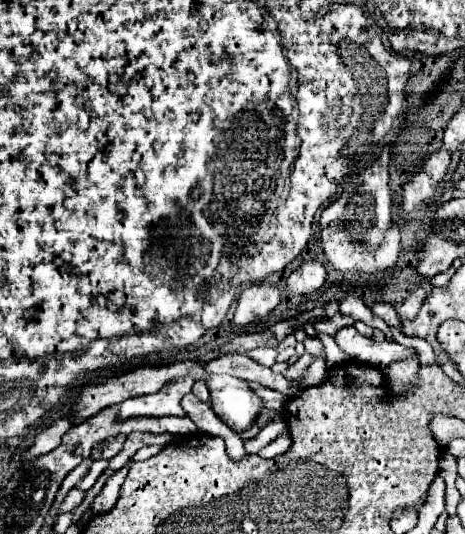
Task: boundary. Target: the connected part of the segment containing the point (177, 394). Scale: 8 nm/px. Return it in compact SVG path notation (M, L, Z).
M179 377L175 381L169 381L161 391L153 395L141 395L133 397L121 403L121 419L129 417L185 417L187 413L179 405L185 393L191 393L193 377Z

